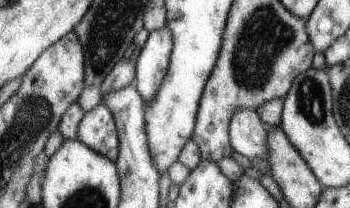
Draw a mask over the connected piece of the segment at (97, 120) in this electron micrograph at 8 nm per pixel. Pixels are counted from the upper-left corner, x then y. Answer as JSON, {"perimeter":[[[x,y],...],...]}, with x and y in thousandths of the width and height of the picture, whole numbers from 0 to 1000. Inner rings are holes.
{"perimeter":[[[283,495],[240,548],[223,596],[223,673],[240,697],[291,736],[314,774],[331,774],[340,745],[340,625],[329,558],[306,505]]]}

